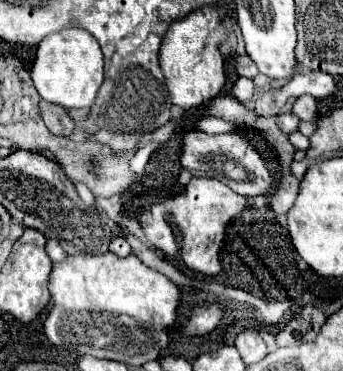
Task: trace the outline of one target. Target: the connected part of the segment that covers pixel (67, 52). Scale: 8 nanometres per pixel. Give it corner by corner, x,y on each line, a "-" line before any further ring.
68,28
54,34
48,34
36,50
36,60
32,66
32,82
38,94
58,106
64,108
90,108
98,88
104,80
104,64
102,64
102,50
86,30

